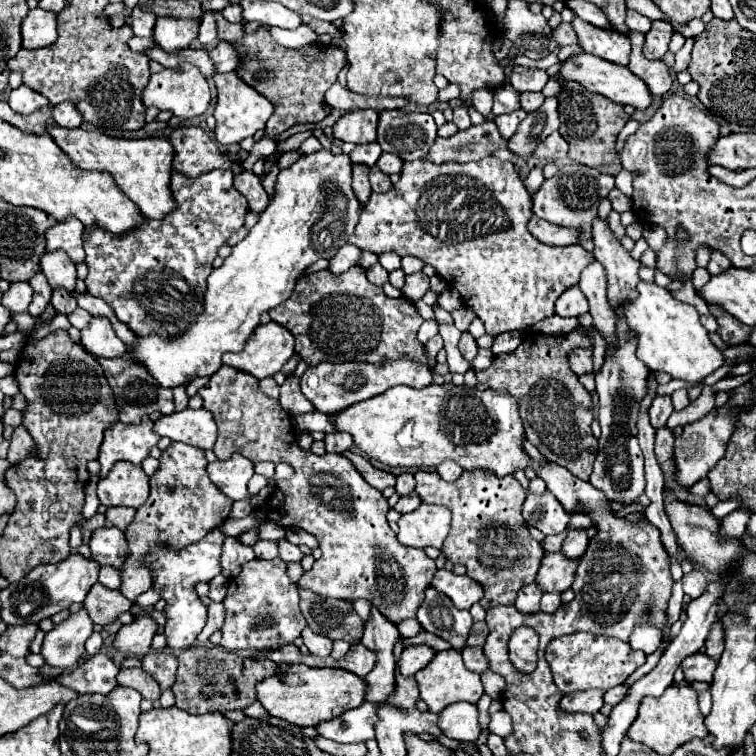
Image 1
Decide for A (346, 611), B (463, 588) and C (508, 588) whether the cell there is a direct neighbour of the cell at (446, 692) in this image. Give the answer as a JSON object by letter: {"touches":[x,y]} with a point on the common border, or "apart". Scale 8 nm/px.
{"A":"apart","B":"apart","C":"apart"}

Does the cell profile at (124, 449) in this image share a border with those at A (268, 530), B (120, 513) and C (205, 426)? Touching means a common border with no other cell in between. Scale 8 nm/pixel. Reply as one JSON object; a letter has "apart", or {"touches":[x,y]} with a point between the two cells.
{"A":"apart","B":"apart","C":{"touches":[155,431]}}

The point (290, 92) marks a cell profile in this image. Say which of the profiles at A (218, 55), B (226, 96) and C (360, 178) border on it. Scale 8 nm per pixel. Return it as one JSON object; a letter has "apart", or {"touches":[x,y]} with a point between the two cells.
{"A":{"touches":[237,55]},"B":{"touches":[260,95]},"C":"apart"}

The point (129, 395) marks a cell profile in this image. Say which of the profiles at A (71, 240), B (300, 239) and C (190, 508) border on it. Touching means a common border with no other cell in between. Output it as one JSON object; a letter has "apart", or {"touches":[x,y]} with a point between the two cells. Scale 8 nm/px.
{"A":"apart","B":{"touches":[148,373]},"C":"apart"}

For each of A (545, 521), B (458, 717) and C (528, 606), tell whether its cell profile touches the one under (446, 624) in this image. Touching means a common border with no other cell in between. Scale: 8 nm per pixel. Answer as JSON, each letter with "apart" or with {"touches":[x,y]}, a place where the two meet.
{"A":"apart","B":"apart","C":"apart"}

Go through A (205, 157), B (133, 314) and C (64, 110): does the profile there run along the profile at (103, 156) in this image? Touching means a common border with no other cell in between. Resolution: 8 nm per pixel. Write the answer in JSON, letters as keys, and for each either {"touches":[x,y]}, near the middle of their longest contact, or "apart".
{"A":{"touches":[173,151]},"B":{"touches":[172,199]},"C":{"touches":[67,127]}}

